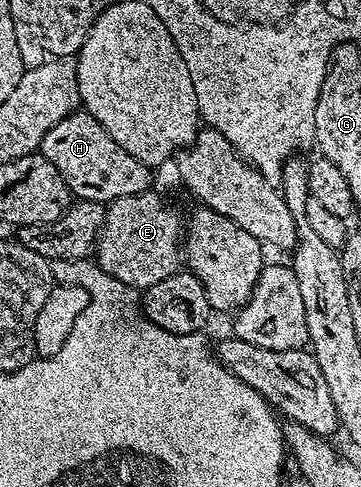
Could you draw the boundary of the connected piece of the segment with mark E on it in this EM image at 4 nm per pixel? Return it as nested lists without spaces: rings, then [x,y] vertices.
[[[152,189],[139,195],[117,197],[106,208],[93,243],[98,270],[117,277],[126,287],[142,289],[165,281],[181,267],[181,219]]]

